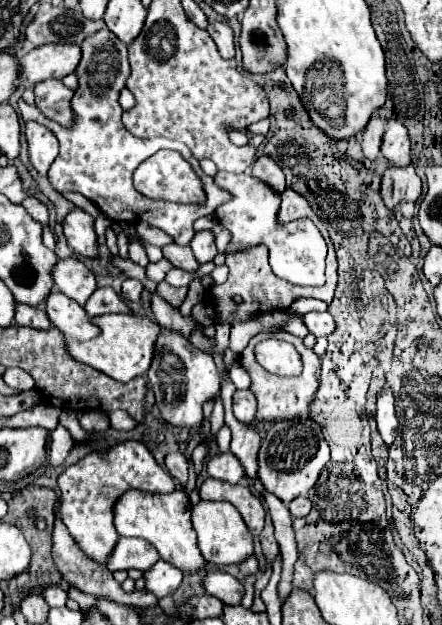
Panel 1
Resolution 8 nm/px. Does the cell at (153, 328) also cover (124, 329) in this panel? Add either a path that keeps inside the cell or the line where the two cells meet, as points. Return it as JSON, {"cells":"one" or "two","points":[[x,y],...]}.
{"cells":"one","points":[[139,328]]}

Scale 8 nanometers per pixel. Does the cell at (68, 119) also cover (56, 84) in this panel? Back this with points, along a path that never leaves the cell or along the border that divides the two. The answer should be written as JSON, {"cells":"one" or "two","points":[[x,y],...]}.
{"cells":"one","points":[[55,106]]}

